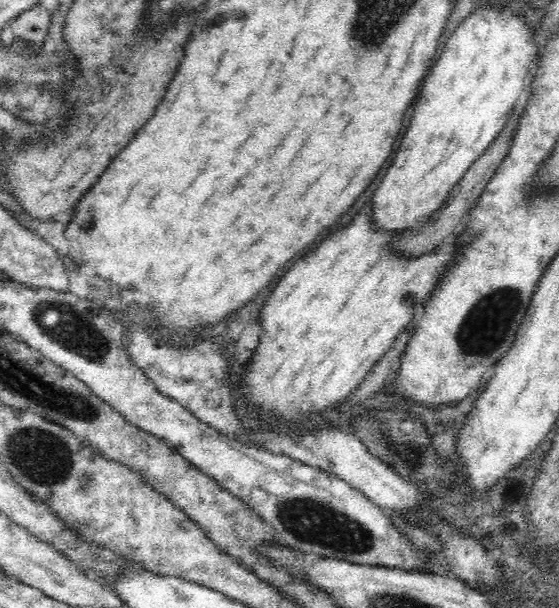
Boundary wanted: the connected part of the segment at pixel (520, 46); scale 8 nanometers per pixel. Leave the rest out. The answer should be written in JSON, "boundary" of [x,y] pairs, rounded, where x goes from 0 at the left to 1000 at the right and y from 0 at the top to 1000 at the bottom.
{"boundary":[[[862,10],[841,23],[834,36],[805,59],[791,92],[780,99],[762,132],[753,140],[739,178],[733,202],[723,217],[716,240],[705,252],[701,270],[691,278],[687,293],[669,313],[660,332],[660,365],[682,382],[719,385],[755,372],[762,362],[791,342],[809,309],[834,289],[877,235],[898,217],[912,183],[941,138],[953,132],[961,79],[950,66],[950,46],[941,44],[930,26],[912,15],[884,15]]]}

